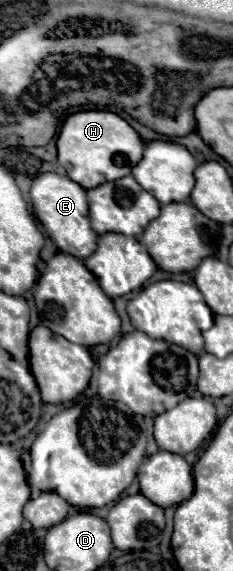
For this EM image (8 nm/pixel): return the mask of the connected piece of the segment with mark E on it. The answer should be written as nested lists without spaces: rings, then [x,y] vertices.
[[[46,172],[46,174],[40,174],[34,178],[30,198],[32,198],[32,206],[34,206],[38,220],[42,222],[48,236],[54,240],[54,244],[62,252],[84,260],[96,250],[98,234],[90,228],[86,190],[80,184],[74,184],[68,176],[62,176],[56,172]]]

